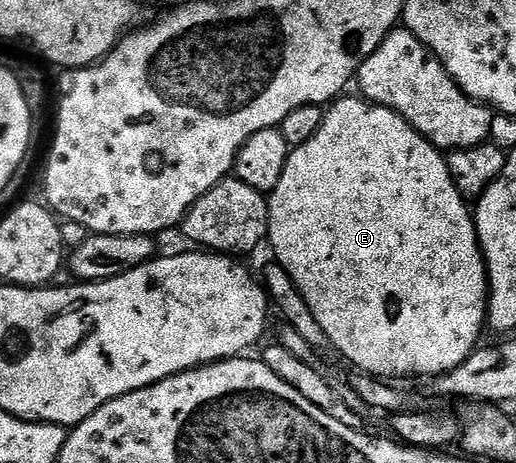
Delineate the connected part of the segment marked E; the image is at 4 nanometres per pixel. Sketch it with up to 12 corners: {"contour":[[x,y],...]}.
{"contour":[[341,96],[267,245],[357,371],[443,376],[488,267],[447,157]]}

